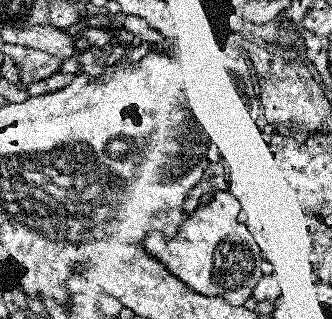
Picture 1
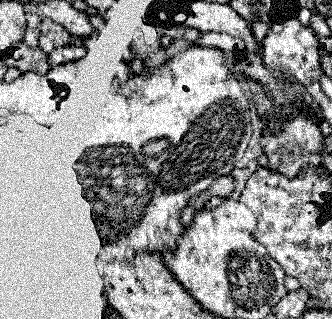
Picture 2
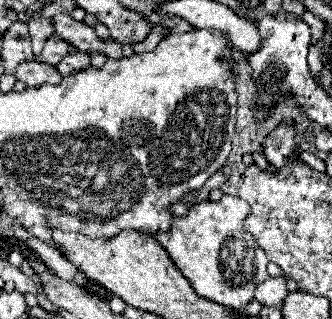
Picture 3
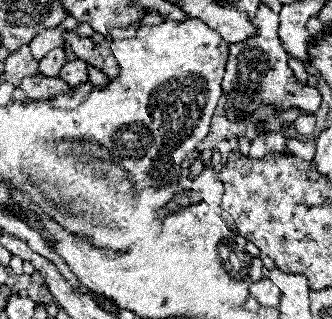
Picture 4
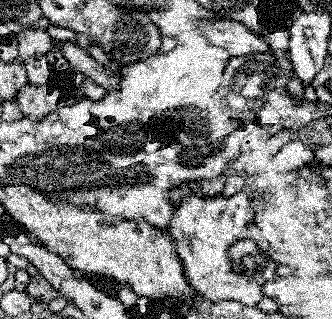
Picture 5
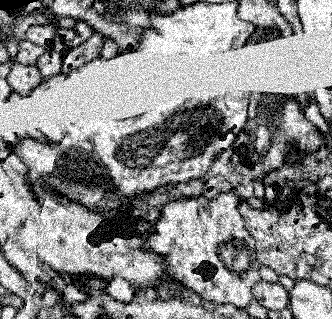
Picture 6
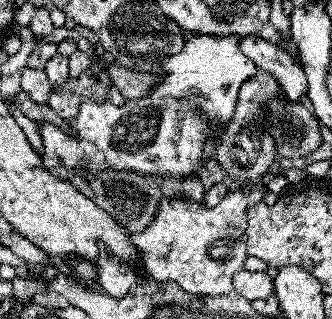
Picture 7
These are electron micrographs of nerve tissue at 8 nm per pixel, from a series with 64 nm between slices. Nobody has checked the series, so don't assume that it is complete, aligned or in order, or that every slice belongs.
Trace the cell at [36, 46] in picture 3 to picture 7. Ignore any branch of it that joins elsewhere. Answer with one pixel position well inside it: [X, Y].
[41, 24]

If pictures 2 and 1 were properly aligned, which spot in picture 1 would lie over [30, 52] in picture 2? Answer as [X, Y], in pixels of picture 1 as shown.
[10, 84]

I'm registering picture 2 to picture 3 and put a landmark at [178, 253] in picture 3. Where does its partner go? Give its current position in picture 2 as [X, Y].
[184, 270]

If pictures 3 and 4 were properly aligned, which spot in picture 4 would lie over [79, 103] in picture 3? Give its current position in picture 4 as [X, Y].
[75, 109]

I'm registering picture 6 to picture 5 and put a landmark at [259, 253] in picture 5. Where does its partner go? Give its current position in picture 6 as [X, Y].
[251, 257]

